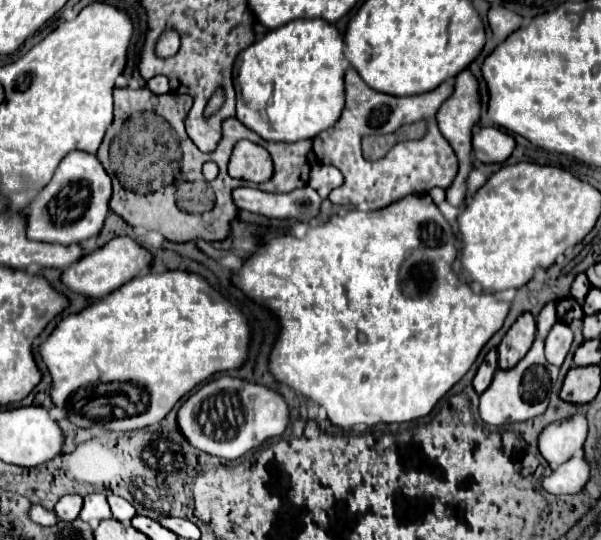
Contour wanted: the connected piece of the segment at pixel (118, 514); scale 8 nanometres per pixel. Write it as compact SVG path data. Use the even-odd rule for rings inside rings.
M108 495L108 503L110 503L110 509L112 509L112 517L122 521L122 523L130 523L132 517L136 515L136 509L130 501L118 497L118 495Z

